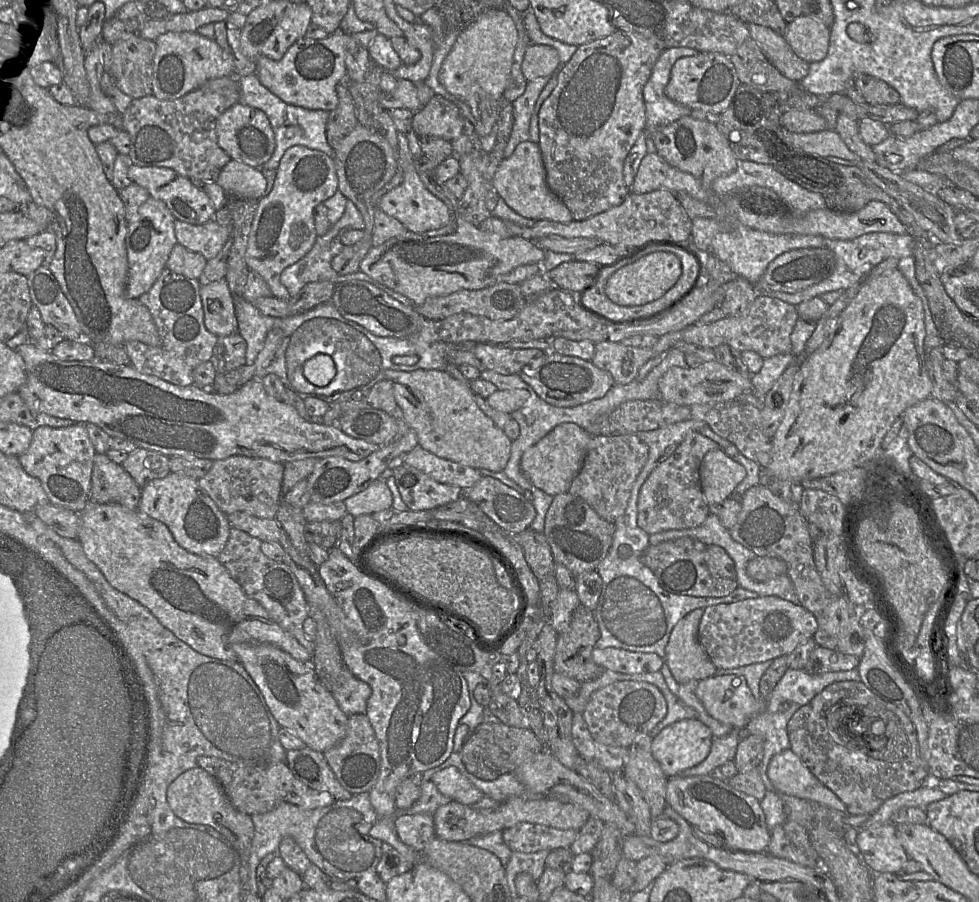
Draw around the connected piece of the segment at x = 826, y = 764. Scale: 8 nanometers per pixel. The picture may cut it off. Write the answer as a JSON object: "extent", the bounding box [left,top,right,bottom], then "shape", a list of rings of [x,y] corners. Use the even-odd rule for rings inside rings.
{"extent":[787,681,925,815],"shape":[[[841,681],[841,682],[834,682],[830,685],[828,685],[827,687],[825,687],[820,693],[818,693],[809,703],[807,703],[806,705],[802,706],[801,708],[799,708],[794,715],[791,717],[791,719],[788,722],[787,725],[787,733],[788,733],[788,737],[789,737],[789,742],[790,742],[790,749],[801,759],[801,761],[807,766],[807,768],[811,771],[811,773],[822,783],[824,784],[827,788],[829,788],[832,792],[835,793],[835,795],[845,804],[846,808],[847,808],[847,813],[850,815],[861,815],[861,814],[872,814],[874,813],[886,800],[902,793],[902,792],[908,792],[908,791],[913,791],[917,788],[919,788],[923,781],[925,779],[917,779],[913,773],[913,771],[911,770],[911,766],[910,766],[910,762],[911,760],[916,760],[917,759],[917,752],[918,752],[918,740],[917,740],[917,733],[916,733],[916,729],[913,725],[913,723],[911,722],[911,720],[909,719],[909,717],[896,705],[886,702],[884,700],[882,700],[880,697],[878,697],[876,694],[874,694],[871,690],[869,690],[865,684],[862,681]],[[838,702],[842,702],[845,705],[848,704],[854,704],[854,705],[860,705],[860,706],[866,706],[866,707],[881,707],[881,708],[886,708],[887,710],[893,712],[899,719],[900,722],[904,728],[904,731],[906,733],[908,742],[910,744],[910,748],[912,747],[912,754],[911,756],[908,755],[900,760],[900,761],[895,761],[895,762],[887,762],[887,761],[883,761],[883,760],[879,760],[879,759],[875,759],[871,756],[869,756],[867,754],[867,747],[864,746],[860,741],[855,741],[855,740],[851,740],[851,742],[853,743],[849,743],[848,741],[846,741],[846,739],[849,739],[849,737],[845,737],[843,738],[842,736],[841,739],[843,739],[845,742],[847,742],[848,744],[850,744],[850,746],[845,747],[843,745],[840,745],[838,743],[836,743],[832,737],[830,736],[828,729],[827,729],[827,723],[826,723],[826,710],[828,708],[830,708],[832,705],[838,703]]]}

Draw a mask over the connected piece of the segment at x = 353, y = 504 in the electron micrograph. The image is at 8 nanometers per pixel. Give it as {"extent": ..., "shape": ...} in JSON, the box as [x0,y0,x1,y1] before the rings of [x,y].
{"extent":[344,479,393,517],"shape":[[[384,479],[372,482],[365,490],[344,500],[347,512],[353,517],[373,514],[392,508],[393,496]]]}

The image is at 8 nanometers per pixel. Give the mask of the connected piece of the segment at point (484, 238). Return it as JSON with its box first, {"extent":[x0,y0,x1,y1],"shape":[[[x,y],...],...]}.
{"extent":[359,171,546,306],"shape":[[[421,171],[418,175],[425,187],[437,198],[442,200],[451,213],[451,221],[439,229],[423,233],[406,230],[379,246],[372,246],[361,261],[359,269],[379,283],[411,299],[415,306],[422,305],[429,298],[449,295],[456,291],[482,289],[499,281],[499,276],[514,268],[526,264],[541,264],[546,250],[533,241],[521,236],[500,236],[486,232],[478,226],[465,221],[459,214],[458,199],[447,189],[444,183],[437,181],[434,171]]]}

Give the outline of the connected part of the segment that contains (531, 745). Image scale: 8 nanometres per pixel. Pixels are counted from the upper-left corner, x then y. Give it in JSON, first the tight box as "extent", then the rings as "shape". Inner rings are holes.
{"extent":[461,722,543,781],"shape":[[[483,722],[467,734],[461,755],[463,764],[471,774],[492,781],[505,773],[514,772],[518,766],[543,750],[543,744],[530,729],[508,726],[502,722]]]}

